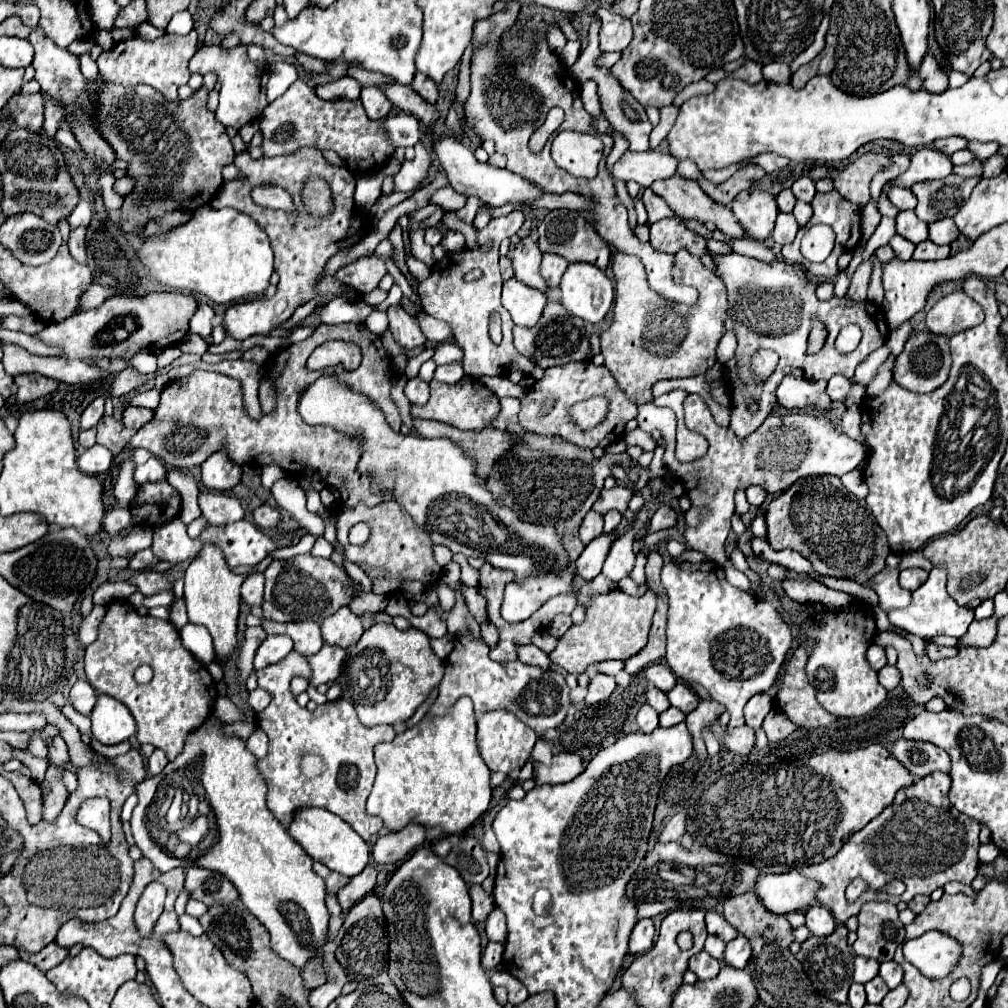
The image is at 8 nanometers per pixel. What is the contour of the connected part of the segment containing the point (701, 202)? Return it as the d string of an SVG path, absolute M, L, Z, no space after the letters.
M681 176L653 182L651 190L661 196L677 216L697 218L699 222L713 222L723 234L731 238L745 238L745 230L727 206L713 204L709 196L701 190L695 180L685 180Z

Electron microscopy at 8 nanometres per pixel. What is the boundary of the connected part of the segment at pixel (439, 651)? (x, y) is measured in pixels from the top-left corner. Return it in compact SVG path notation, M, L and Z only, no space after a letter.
M443 636L443 638L439 638L439 640L431 640L431 648L433 648L433 652L435 652L441 660L445 660L445 658L449 656L449 652L453 650L453 638L451 638L451 636Z

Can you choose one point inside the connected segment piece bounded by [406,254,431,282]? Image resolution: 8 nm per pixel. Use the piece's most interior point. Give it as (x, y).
(420, 269)

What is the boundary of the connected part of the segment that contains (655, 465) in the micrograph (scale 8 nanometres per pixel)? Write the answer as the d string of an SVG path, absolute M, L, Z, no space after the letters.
M661 446L655 448L655 456L653 456L651 464L649 464L649 472L651 472L651 476L655 476L655 478L665 478L665 476L667 476L667 468L665 468L665 464L663 464L663 448L661 448Z

